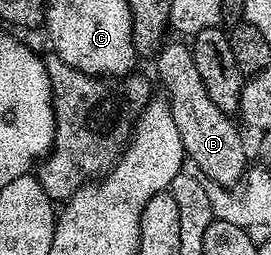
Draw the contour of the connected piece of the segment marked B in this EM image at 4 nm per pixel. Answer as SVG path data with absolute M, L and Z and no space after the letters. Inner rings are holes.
M170 41L158 52L156 62L158 75L166 86L164 95L172 109L172 119L184 141L186 158L196 161L212 181L226 188L237 188L248 170L246 143L238 132L239 124L234 124L230 120L233 118L208 97L208 89L204 89L204 81L200 81L200 69L196 69L193 50L187 44L185 47L182 43Z

